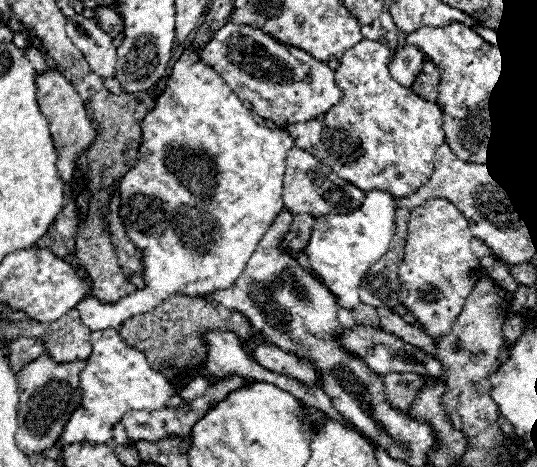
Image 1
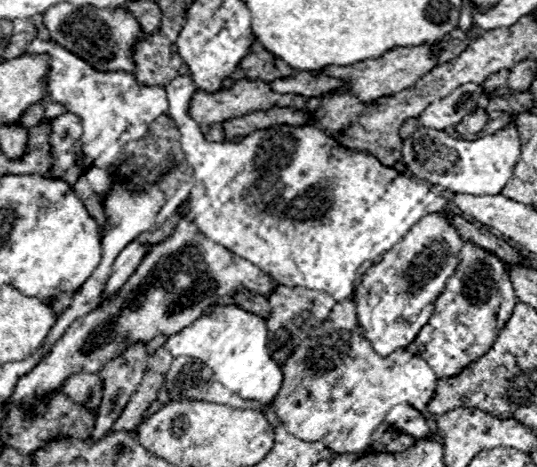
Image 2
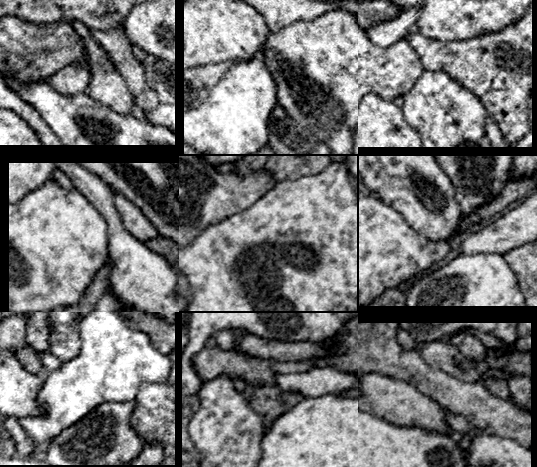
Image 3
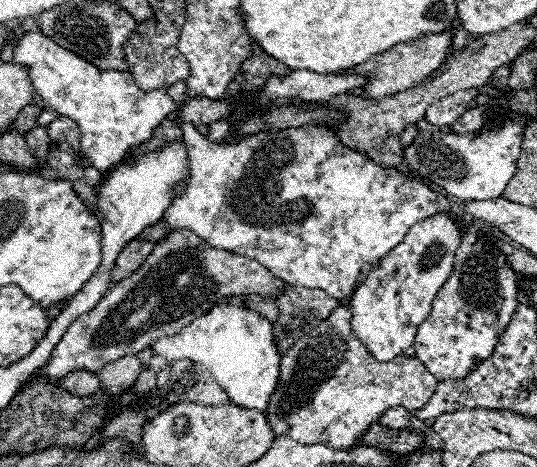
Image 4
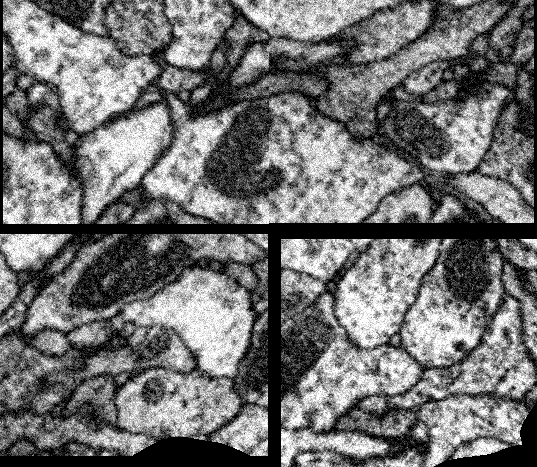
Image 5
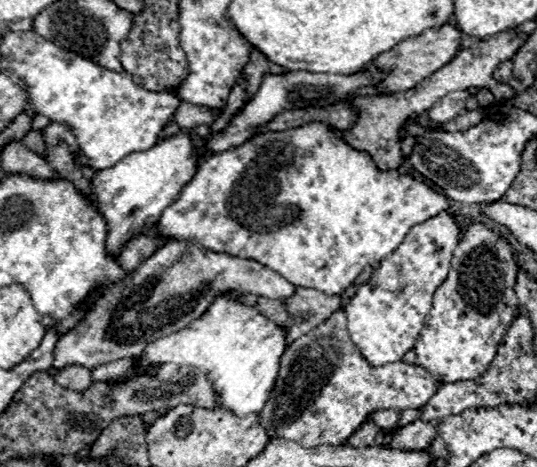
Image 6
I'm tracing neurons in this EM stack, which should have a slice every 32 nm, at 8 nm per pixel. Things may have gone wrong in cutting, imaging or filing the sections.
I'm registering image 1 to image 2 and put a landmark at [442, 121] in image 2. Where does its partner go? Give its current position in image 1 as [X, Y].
[107, 52]

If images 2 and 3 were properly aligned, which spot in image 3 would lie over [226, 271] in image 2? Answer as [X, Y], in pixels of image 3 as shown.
[222, 197]

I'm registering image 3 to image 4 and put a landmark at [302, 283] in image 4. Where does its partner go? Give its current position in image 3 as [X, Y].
[297, 181]

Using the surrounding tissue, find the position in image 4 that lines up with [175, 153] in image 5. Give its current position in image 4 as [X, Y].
[195, 187]

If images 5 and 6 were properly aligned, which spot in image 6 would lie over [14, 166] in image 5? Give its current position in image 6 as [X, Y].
[34, 204]

